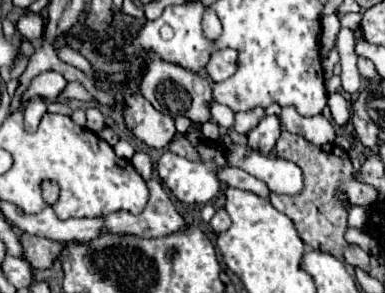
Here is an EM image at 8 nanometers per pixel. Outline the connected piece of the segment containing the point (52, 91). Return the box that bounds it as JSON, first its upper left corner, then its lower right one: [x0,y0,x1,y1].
[23,72,67,102]

